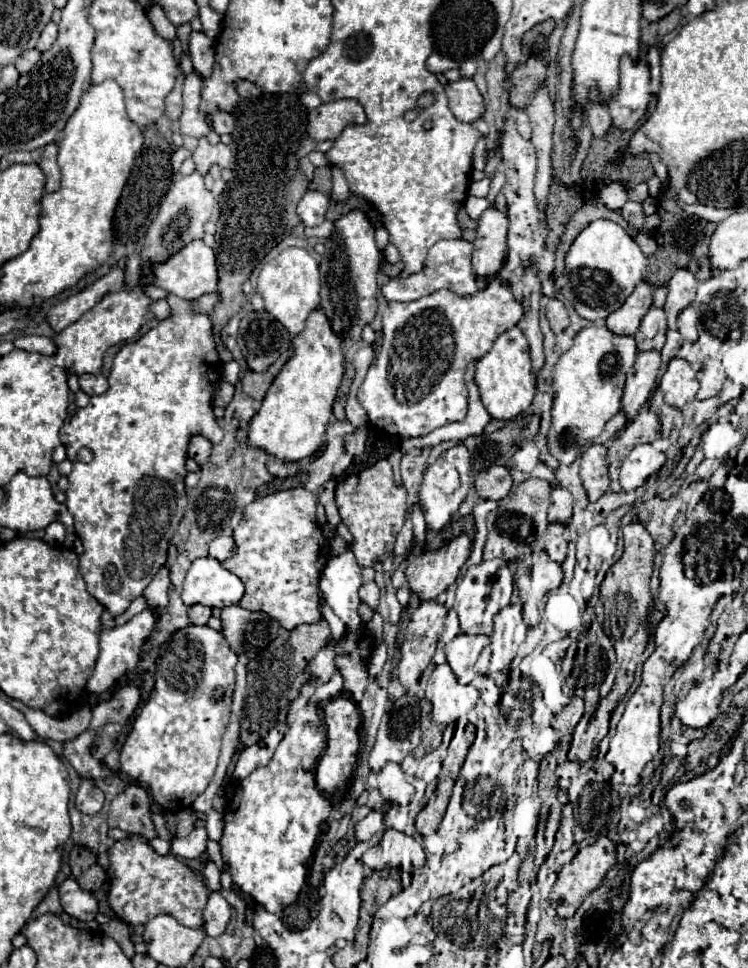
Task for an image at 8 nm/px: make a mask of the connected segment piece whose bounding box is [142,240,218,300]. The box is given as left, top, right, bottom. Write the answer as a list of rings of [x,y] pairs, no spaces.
[[[194,240],[190,242],[184,250],[180,250],[178,254],[174,254],[166,264],[160,264],[152,270],[142,268],[144,272],[152,272],[154,274],[154,284],[164,288],[166,292],[184,298],[184,300],[196,300],[204,294],[212,294],[216,292],[216,284],[218,284],[218,276],[216,276],[216,256],[212,252],[212,248],[208,248],[202,240]]]

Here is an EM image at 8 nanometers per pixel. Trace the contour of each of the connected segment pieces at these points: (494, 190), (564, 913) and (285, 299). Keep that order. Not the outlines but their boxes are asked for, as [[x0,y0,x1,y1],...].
[[486,172,506,202],[550,836,616,918],[258,248,320,336]]

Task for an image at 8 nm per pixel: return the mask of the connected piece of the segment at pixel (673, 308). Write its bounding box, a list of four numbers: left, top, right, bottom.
[664,268,698,328]

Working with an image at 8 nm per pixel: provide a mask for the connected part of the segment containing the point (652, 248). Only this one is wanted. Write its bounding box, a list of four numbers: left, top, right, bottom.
[635,232,658,256]

